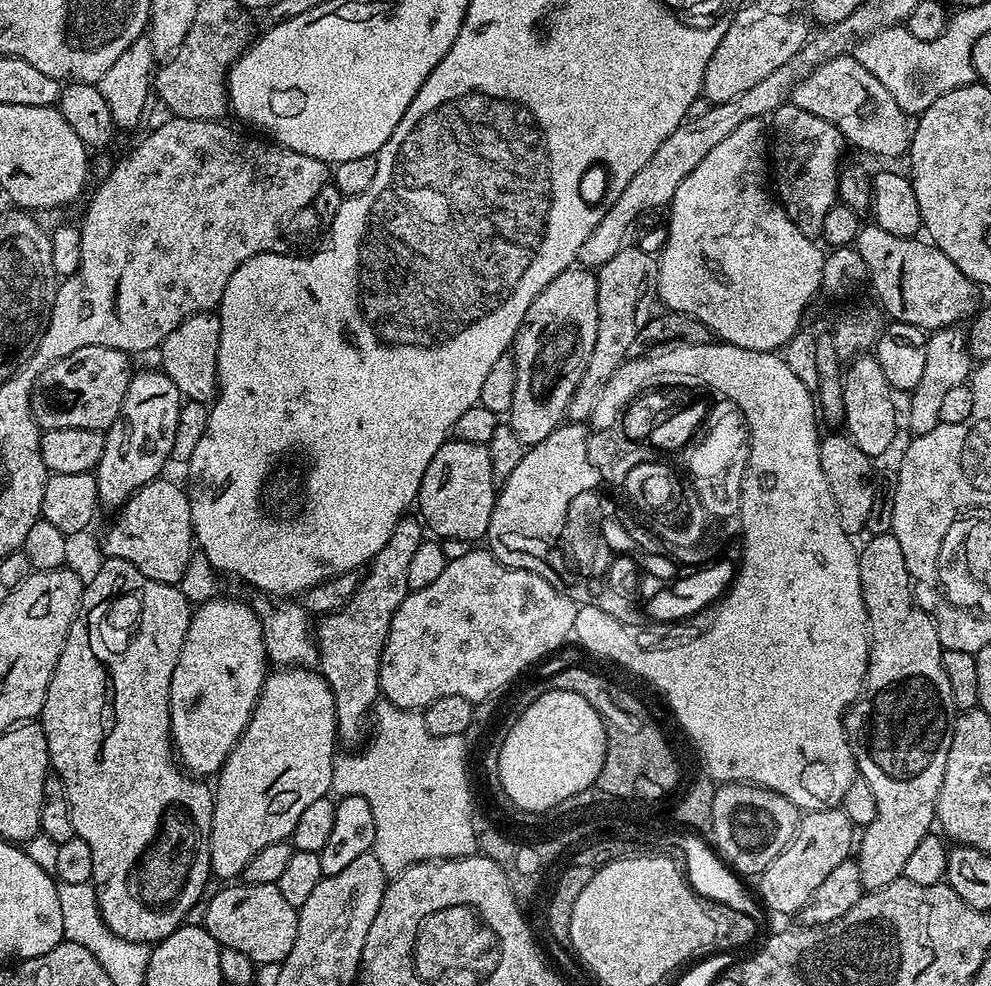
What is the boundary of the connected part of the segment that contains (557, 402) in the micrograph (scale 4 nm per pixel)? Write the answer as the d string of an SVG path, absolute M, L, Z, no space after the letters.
M587 266L567 268L540 291L538 298L534 298L530 310L526 310L526 318L522 326L512 340L510 354L516 366L516 381L514 382L514 402L506 414L506 420L525 446L542 442L542 438L546 438L555 428L560 427L570 406L570 398L574 398L574 390L578 390L578 382L582 382L582 374L586 374L586 366L590 362L590 354L594 354L597 338L596 272Z

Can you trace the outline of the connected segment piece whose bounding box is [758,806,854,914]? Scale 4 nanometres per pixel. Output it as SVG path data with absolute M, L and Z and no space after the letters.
M843 807L823 808L817 812L805 811L800 817L800 825L794 834L794 838L762 870L758 877L760 883L759 899L763 907L772 912L792 912L799 913L800 909L810 902L814 890L822 886L825 880L834 869L844 860L849 859L854 852L854 836L852 840L854 826L850 818L846 818Z

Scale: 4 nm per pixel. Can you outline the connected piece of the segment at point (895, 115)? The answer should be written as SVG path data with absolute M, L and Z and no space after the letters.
M852 54L835 56L832 60L820 64L804 79L792 87L791 103L797 104L802 112L809 112L826 122L836 125L849 145L854 144L864 152L873 152L876 156L900 156L907 153L910 143L910 120L899 108L898 102L891 96L886 86L878 82L874 74L870 74Z

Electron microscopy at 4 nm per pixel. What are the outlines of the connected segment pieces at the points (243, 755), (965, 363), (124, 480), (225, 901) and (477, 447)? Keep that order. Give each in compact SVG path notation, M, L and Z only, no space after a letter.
M280 666L272 671L264 677L260 696L240 741L232 747L231 754L224 759L224 765L215 777L210 866L212 876L224 880L220 882L239 877L246 862L250 862L258 850L271 846L273 842L288 840L294 826L298 826L302 810L306 810L310 802L318 802L318 798L329 795L328 787L334 784L338 733L336 699L332 688L319 671L308 666Z
M960 326L935 329L928 336L926 346L926 370L922 370L922 378L918 378L918 386L914 386L908 400L909 433L921 436L940 422L940 409L946 393L954 386L965 383L974 371L974 360L968 351L968 338L965 329Z
M162 370L140 372L131 377L120 417L104 432L102 458L94 470L98 482L100 504L119 509L142 486L161 475L164 463L172 456L174 434L178 430L178 414L182 397L178 386Z
M236 883L221 887L224 888L221 892L207 897L208 905L207 900L203 905L202 926L223 947L242 950L242 954L249 956L257 966L283 964L290 950L294 950L294 942L298 938L297 908L282 898L275 884Z
M449 438L438 454L430 458L430 466L426 466L426 474L422 474L418 497L419 515L427 531L441 541L483 541L488 535L490 514L494 514L497 491L498 482L490 466L488 445Z

